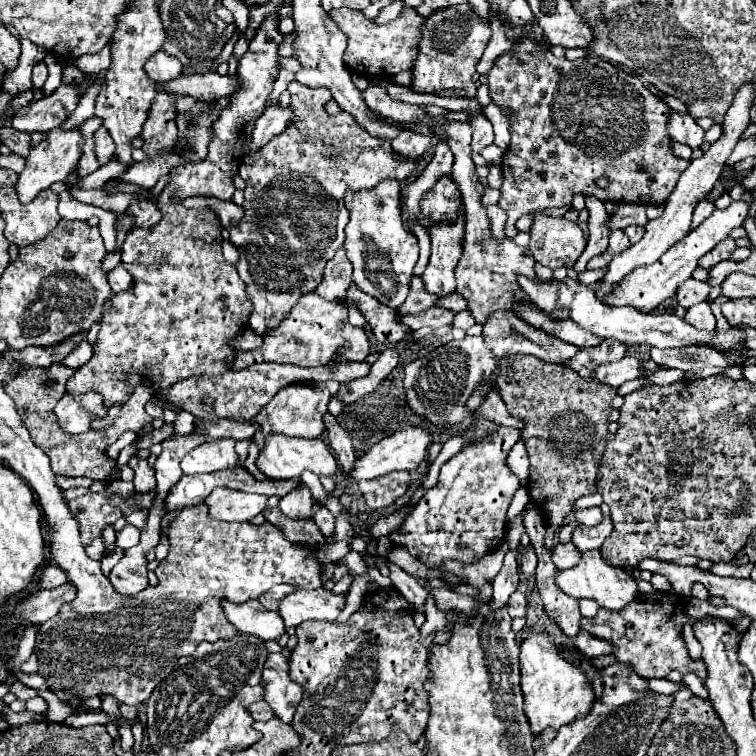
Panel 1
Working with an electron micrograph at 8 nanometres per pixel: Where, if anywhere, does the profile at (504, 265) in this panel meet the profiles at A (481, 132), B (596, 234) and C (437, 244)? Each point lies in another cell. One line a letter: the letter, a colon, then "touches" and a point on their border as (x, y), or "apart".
A: touches (471, 135)
B: apart
C: touches (456, 265)

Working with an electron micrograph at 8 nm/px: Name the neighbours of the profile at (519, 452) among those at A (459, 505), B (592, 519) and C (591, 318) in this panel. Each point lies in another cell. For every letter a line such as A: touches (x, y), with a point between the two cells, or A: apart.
A: touches (512, 468)
B: apart
C: apart

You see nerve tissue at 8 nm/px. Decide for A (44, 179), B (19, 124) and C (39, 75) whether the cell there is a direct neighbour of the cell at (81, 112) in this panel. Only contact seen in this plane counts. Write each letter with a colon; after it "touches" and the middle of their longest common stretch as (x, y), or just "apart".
A: touches (68, 129)
B: touches (70, 113)
C: apart

